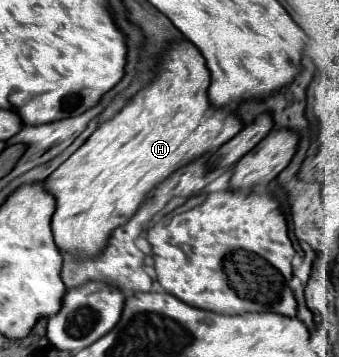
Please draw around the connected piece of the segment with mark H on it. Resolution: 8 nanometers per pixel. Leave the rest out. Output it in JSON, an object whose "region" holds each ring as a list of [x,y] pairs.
{"region":[[[188,41],[170,45],[162,55],[162,65],[158,67],[154,83],[134,95],[134,99],[116,117],[100,125],[86,145],[80,147],[44,181],[44,189],[56,199],[52,233],[62,253],[74,257],[98,257],[104,251],[112,231],[128,223],[140,205],[152,197],[152,191],[164,179],[168,179],[168,175],[174,175],[180,167],[186,167],[188,163],[220,149],[222,143],[232,139],[244,127],[242,121],[228,109],[212,109],[206,95],[208,85],[210,73],[200,51]]]}

